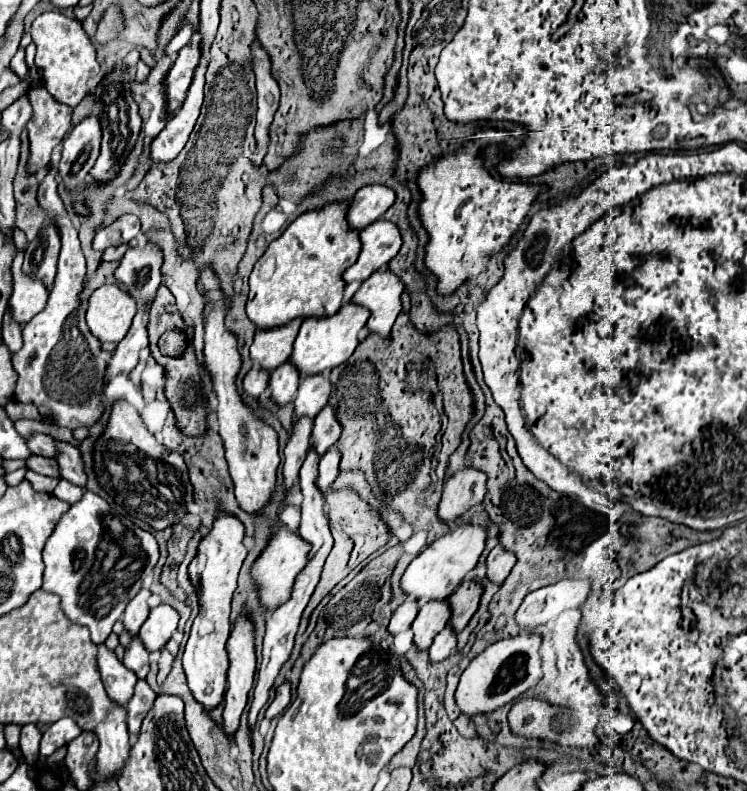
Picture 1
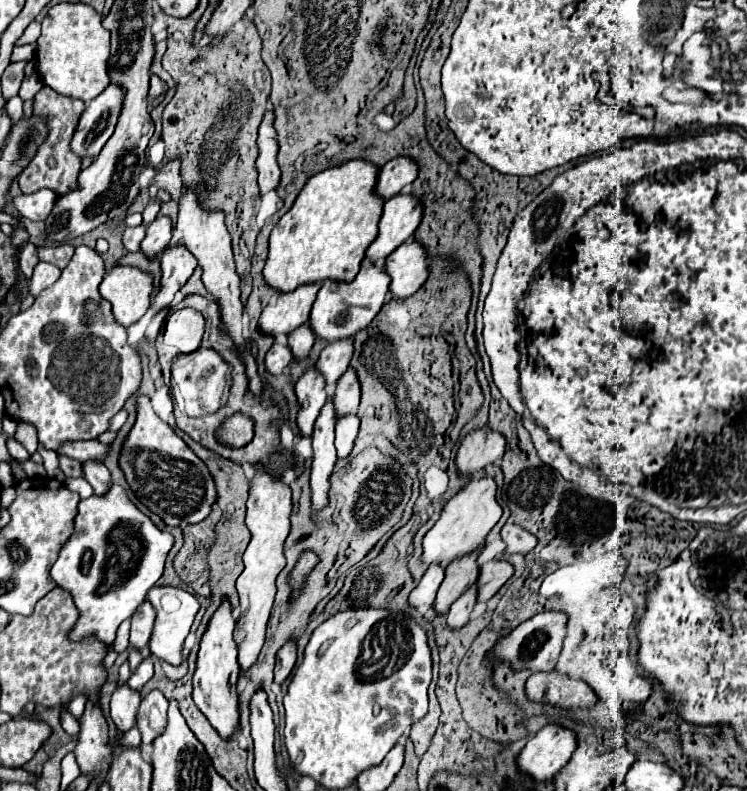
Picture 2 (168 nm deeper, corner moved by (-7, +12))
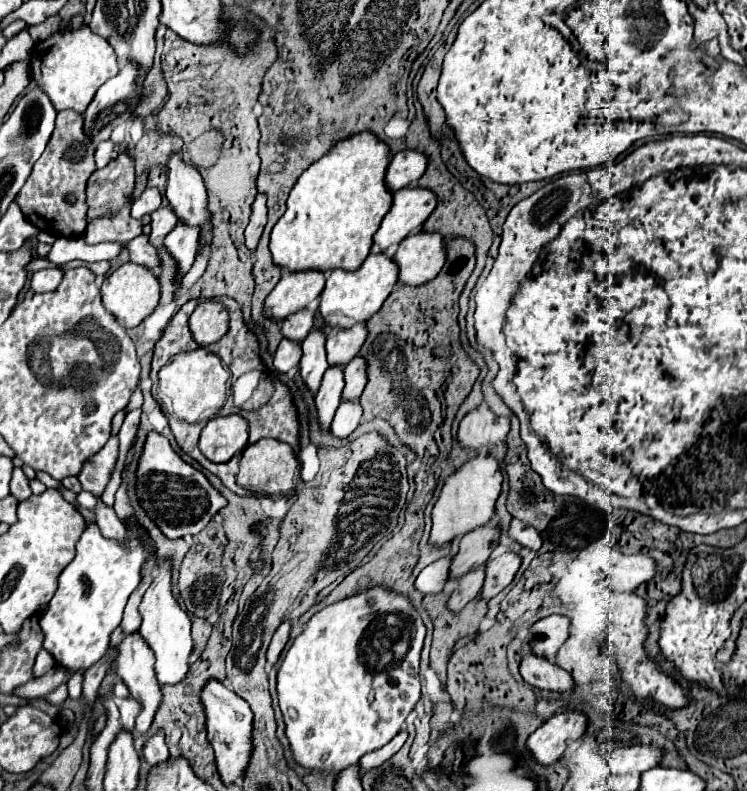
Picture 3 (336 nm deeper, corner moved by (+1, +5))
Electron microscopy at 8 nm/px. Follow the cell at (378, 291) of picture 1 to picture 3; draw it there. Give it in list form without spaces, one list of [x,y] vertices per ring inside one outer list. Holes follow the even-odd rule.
[[[413,233],[403,243],[399,243],[399,249],[395,253],[399,283],[411,287],[423,285],[437,277],[445,261],[447,257],[441,233]]]

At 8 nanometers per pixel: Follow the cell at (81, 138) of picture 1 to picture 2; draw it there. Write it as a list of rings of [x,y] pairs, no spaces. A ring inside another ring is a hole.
[[[109,84],[97,98],[93,98],[79,118],[79,126],[71,138],[71,150],[79,158],[95,158],[103,144],[115,130],[123,102],[123,90]]]

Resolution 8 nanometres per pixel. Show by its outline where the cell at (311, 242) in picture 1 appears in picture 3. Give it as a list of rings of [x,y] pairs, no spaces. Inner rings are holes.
[[[371,131],[357,133],[353,137],[337,141],[335,149],[331,149],[331,153],[323,155],[309,169],[305,169],[303,175],[297,179],[295,187],[291,189],[287,199],[287,211],[277,221],[271,233],[269,249],[273,253],[273,261],[289,271],[299,269],[327,271],[337,267],[359,269],[359,265],[371,251],[373,235],[377,233],[383,217],[387,215],[393,203],[393,193],[385,185],[385,171],[389,167],[389,161],[391,151]]]

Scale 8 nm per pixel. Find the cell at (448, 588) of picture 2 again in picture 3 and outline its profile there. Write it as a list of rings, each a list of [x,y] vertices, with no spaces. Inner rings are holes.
[[[495,521],[481,525],[479,529],[473,529],[471,533],[467,533],[459,543],[459,553],[453,557],[449,577],[457,579],[467,571],[477,569],[479,565],[485,565],[491,551],[499,543],[499,535],[501,535],[501,529]]]

